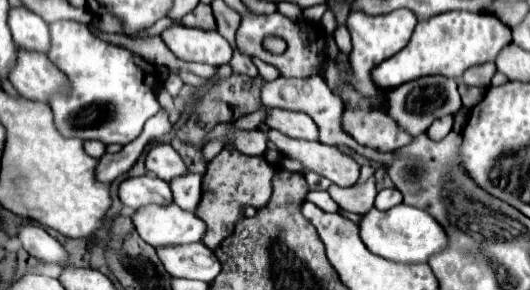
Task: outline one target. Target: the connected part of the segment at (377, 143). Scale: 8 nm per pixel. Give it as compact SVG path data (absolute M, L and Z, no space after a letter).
M382 106L346 108L342 114L342 128L358 144L378 152L394 152L412 142L412 136L402 130Z

